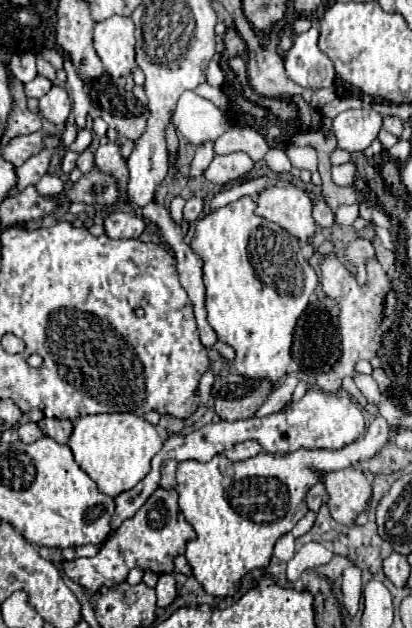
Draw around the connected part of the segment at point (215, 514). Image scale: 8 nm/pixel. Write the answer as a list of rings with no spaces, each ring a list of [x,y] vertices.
[[[376,416],[362,438],[340,450],[298,448],[290,454],[260,452],[244,462],[232,462],[216,454],[210,462],[178,462],[176,490],[180,494],[180,510],[196,530],[196,538],[186,544],[186,558],[194,578],[212,596],[234,594],[246,572],[268,566],[276,540],[290,532],[308,512],[308,490],[328,472],[374,458],[386,446],[388,434],[388,422]]]

